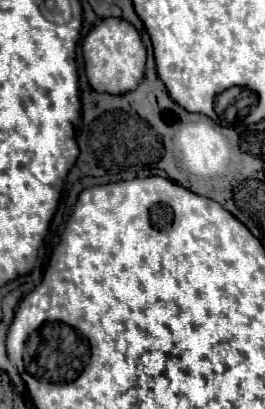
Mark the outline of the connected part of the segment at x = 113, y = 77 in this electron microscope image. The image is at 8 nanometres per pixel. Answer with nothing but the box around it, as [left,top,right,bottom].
[82,17,146,95]

